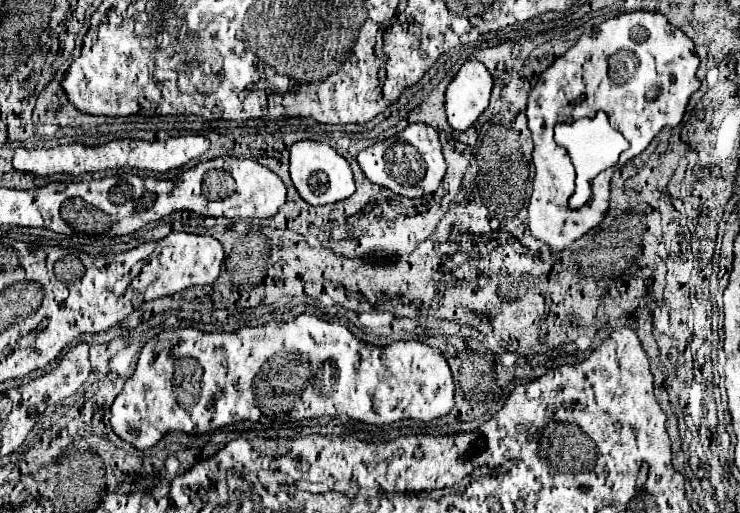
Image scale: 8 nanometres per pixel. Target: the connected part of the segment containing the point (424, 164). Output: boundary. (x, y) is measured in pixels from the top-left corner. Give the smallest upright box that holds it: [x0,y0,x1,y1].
[356,123,446,197]

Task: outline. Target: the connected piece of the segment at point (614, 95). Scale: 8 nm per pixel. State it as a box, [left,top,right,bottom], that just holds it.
[526,9,700,253]

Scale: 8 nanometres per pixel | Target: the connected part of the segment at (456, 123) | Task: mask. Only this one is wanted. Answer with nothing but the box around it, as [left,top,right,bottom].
[446,61,494,131]

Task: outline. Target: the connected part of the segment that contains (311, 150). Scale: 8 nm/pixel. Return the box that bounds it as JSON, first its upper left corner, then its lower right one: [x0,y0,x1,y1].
[290,141,356,205]

